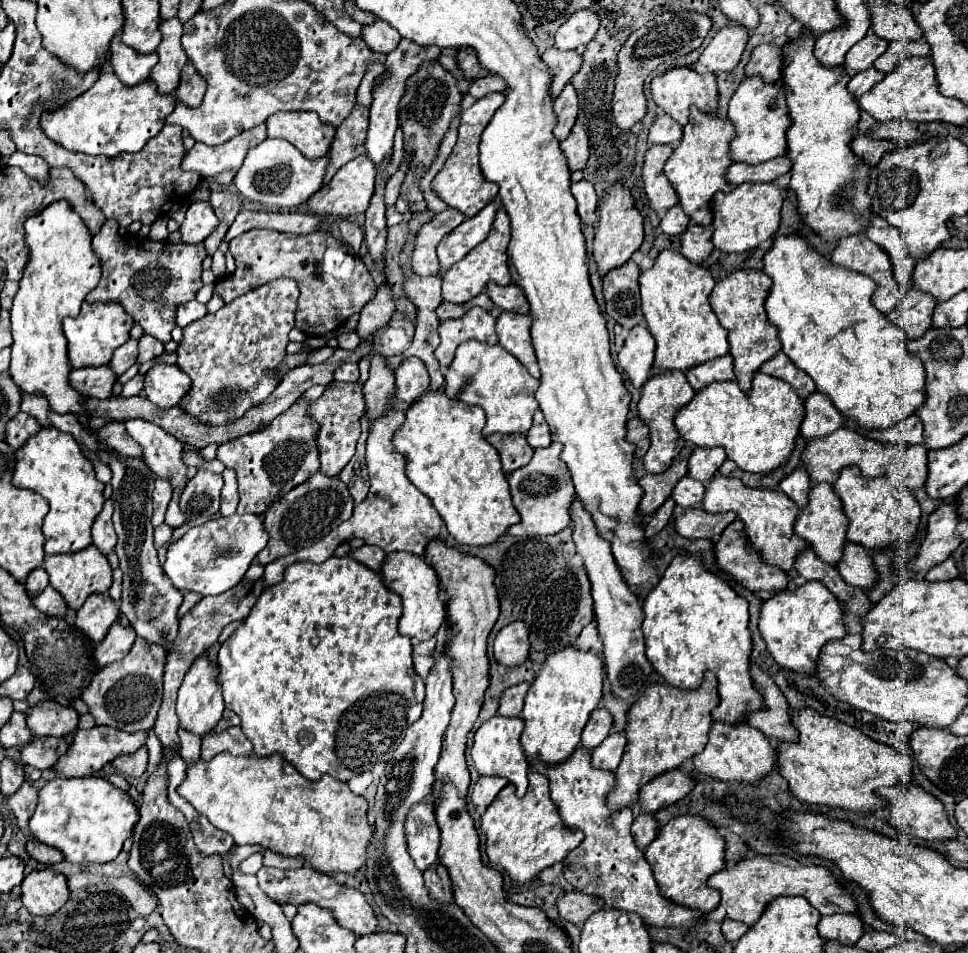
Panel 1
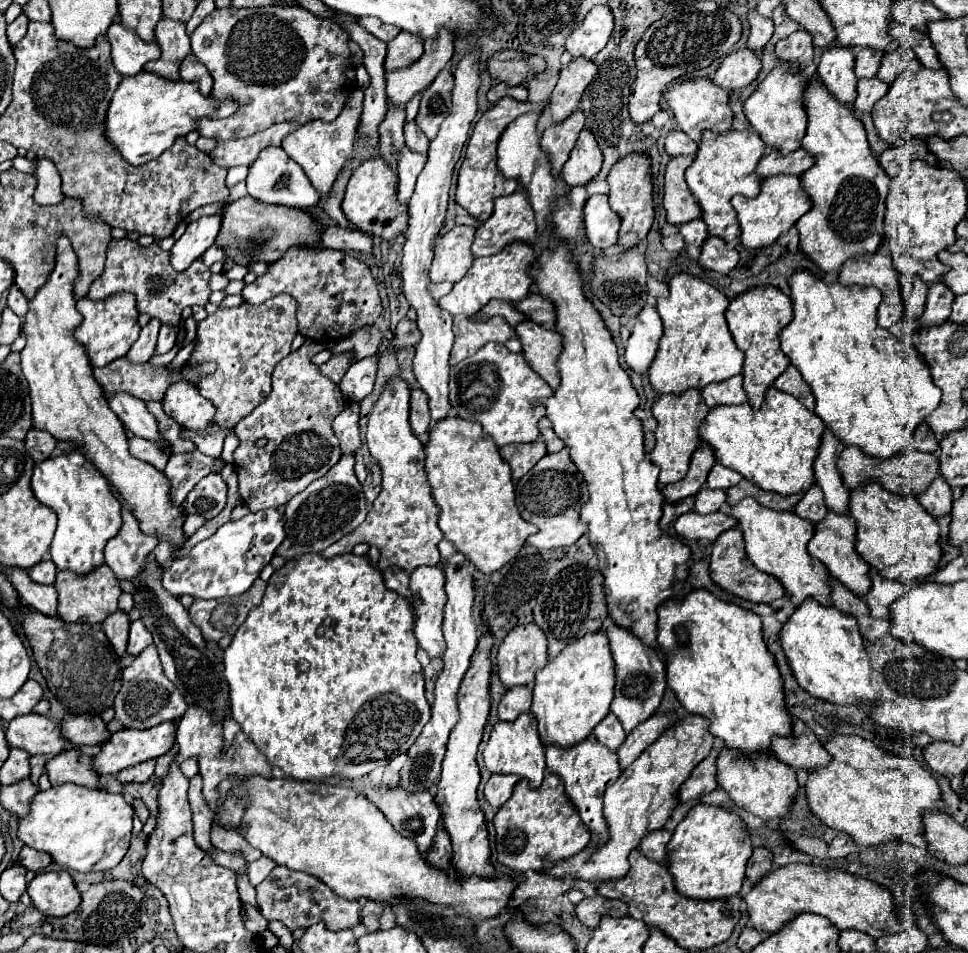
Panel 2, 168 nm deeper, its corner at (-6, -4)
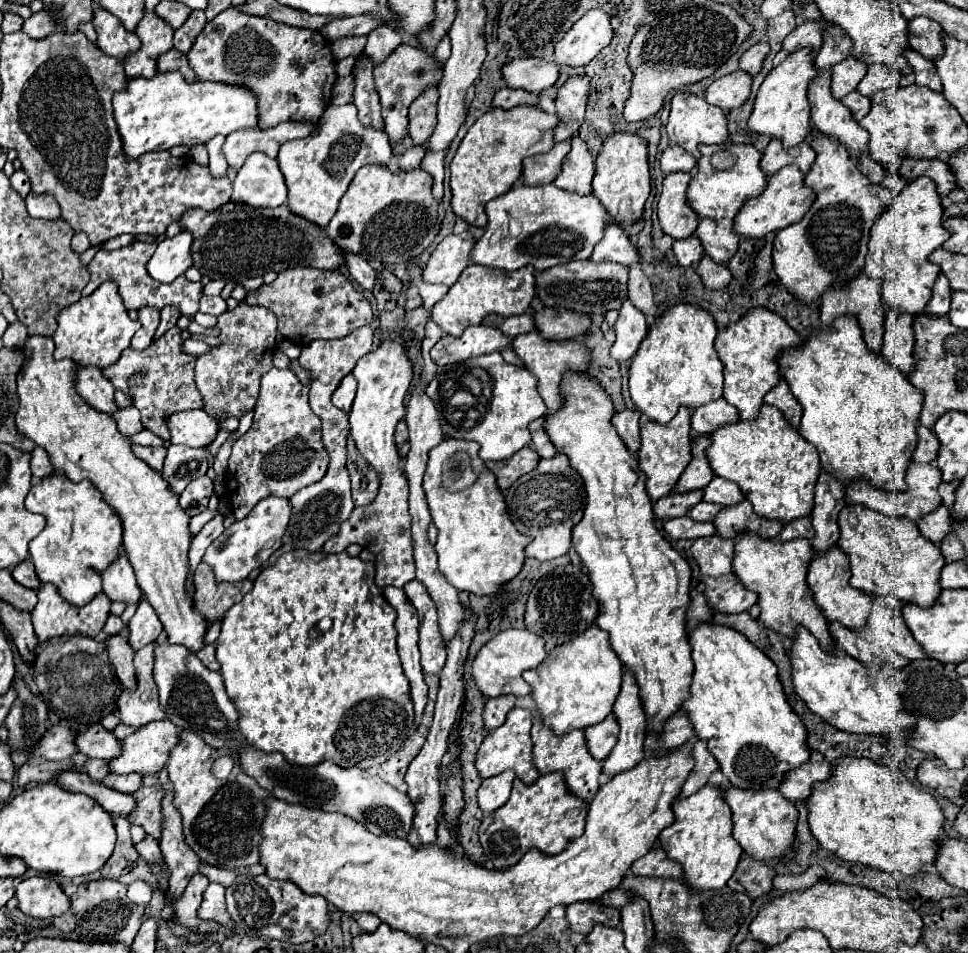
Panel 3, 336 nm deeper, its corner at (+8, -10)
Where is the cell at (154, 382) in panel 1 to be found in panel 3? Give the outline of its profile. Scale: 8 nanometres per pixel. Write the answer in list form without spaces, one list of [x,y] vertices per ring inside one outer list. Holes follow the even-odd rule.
[[[176,411],[166,417],[172,443],[184,443],[188,447],[204,447],[214,441],[218,433],[218,423],[206,411]]]

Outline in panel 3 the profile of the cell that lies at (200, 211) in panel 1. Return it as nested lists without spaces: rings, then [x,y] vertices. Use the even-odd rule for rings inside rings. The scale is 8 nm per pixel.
[[[182,231],[176,237],[158,243],[156,253],[148,261],[150,277],[160,283],[172,283],[176,277],[184,275],[184,271],[192,265],[190,247],[192,235],[188,231]]]

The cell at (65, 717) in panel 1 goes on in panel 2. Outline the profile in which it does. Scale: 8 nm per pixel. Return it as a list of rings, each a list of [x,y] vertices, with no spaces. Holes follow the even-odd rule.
[[[68,715],[60,727],[72,745],[100,745],[110,737],[106,723],[98,715]]]

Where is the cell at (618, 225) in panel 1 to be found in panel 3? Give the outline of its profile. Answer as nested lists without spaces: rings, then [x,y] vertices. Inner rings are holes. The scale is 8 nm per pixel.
[[[618,133],[604,141],[602,151],[596,157],[596,175],[592,179],[594,195],[612,215],[618,225],[634,225],[644,213],[644,203],[650,195],[650,173],[648,173],[648,149],[646,141],[630,133]]]

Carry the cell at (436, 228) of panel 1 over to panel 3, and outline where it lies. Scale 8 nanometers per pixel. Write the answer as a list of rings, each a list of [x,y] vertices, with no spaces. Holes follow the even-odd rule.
[[[468,231],[460,235],[444,237],[432,251],[422,271],[422,279],[426,283],[442,283],[446,287],[452,287],[460,277],[460,273],[470,263],[468,253],[472,245],[474,245],[474,237]]]

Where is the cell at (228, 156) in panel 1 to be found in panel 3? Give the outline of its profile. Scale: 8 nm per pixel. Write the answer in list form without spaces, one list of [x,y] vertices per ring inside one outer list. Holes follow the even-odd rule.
[[[286,121],[272,129],[240,129],[226,137],[222,145],[222,155],[226,157],[230,167],[240,169],[250,153],[262,151],[268,157],[276,157],[282,143],[302,139],[310,135],[312,129],[314,125],[302,121]]]

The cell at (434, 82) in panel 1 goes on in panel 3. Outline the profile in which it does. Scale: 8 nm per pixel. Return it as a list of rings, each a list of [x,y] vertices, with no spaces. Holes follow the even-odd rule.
[[[430,87],[422,91],[410,105],[408,113],[408,135],[414,141],[414,145],[424,145],[424,141],[430,137],[430,131],[434,131],[436,123],[436,101],[438,91],[436,87]]]

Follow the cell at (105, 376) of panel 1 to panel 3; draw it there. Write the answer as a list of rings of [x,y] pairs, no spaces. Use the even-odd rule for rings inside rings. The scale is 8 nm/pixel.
[[[172,327],[162,335],[162,339],[152,341],[152,345],[144,351],[126,349],[122,357],[102,369],[102,375],[120,391],[132,397],[134,407],[142,413],[142,425],[156,433],[162,439],[170,439],[166,427],[166,415],[174,411],[188,411],[202,407],[202,397],[198,395],[196,381],[194,381],[194,355],[186,355],[182,351],[182,337],[180,329]]]

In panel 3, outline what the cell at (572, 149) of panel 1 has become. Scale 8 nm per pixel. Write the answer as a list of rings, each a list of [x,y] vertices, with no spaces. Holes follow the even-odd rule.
[[[574,135],[572,149],[562,161],[562,171],[554,179],[554,185],[566,191],[574,191],[580,195],[592,193],[592,177],[594,177],[594,159],[586,147],[586,143]]]

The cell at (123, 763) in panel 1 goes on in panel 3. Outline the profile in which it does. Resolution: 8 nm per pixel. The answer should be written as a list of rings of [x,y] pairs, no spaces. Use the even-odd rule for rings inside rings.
[[[108,773],[104,779],[104,785],[120,791],[120,793],[134,793],[142,783],[142,775],[138,773],[128,773],[128,775],[116,775],[116,773]]]

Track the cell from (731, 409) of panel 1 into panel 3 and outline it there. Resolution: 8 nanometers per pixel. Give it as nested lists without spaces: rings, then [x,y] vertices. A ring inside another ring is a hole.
[[[762,405],[758,419],[722,425],[708,437],[712,443],[706,449],[706,455],[714,473],[720,477],[714,477],[702,489],[706,501],[734,505],[746,495],[758,515],[766,519],[780,519],[782,523],[810,515],[820,459],[816,449],[784,419],[782,411]]]

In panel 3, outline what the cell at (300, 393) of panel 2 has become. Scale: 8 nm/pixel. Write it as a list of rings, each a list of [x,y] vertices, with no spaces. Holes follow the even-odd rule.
[[[272,367],[262,377],[254,407],[254,421],[232,447],[224,475],[224,491],[236,521],[244,519],[264,497],[290,499],[306,485],[320,481],[328,467],[328,453],[320,439],[320,419],[308,405],[308,387],[290,369]]]

